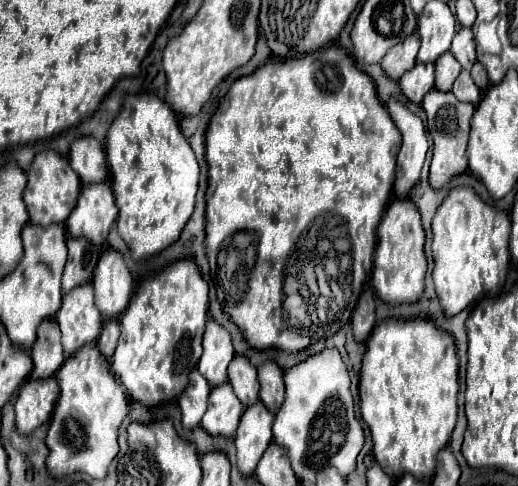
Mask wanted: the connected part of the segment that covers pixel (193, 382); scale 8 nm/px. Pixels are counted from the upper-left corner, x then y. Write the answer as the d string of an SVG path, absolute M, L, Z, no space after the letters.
M192 370L190 384L178 400L182 410L182 426L186 430L200 426L200 420L208 408L208 394L210 394L210 384L200 376L198 370Z

